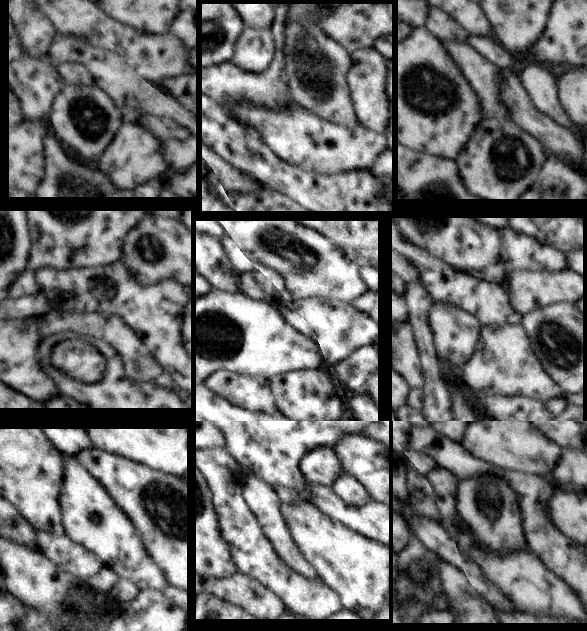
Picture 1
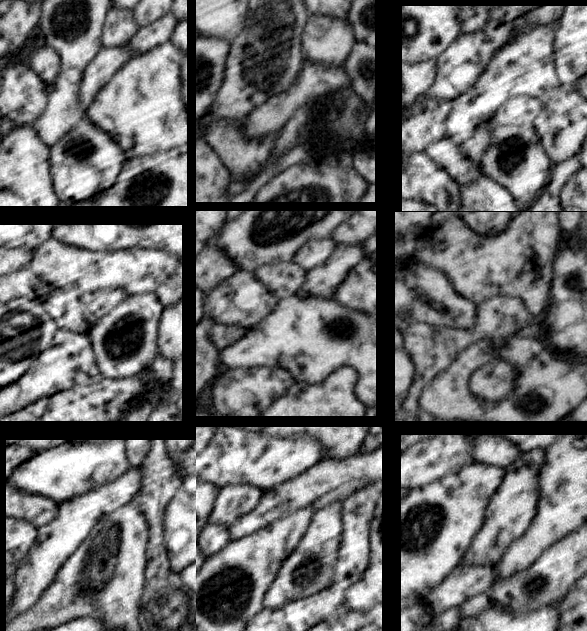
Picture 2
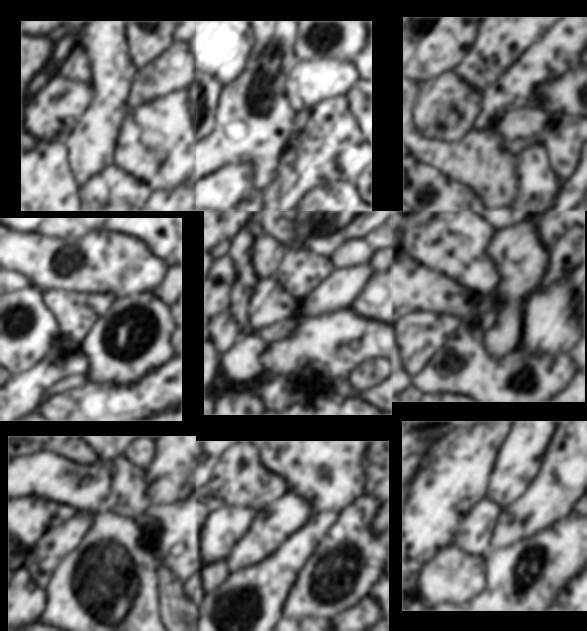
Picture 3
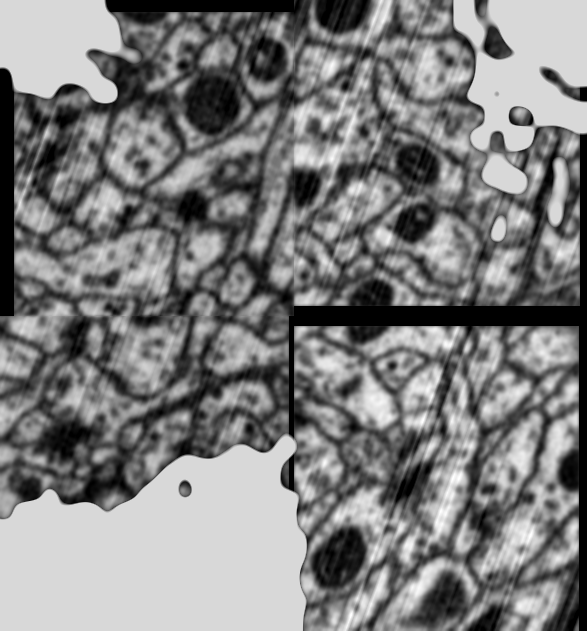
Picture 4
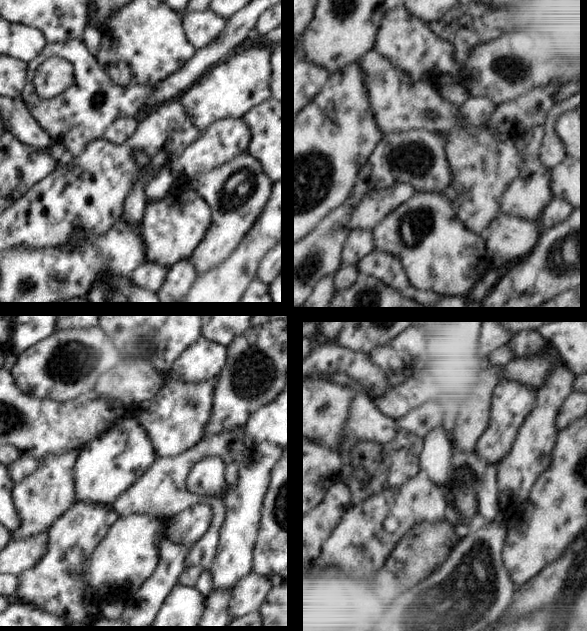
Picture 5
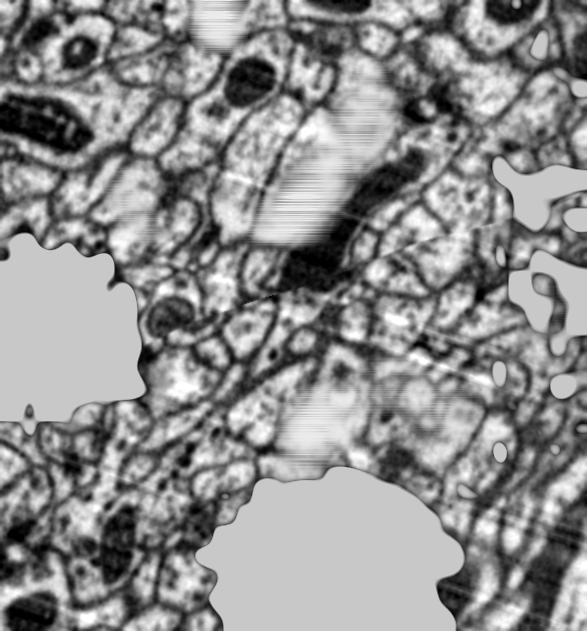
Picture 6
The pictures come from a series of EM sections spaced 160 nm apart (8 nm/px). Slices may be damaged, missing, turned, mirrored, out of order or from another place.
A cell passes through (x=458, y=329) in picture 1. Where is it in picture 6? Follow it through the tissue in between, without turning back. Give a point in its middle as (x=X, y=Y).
(x=176, y=378)

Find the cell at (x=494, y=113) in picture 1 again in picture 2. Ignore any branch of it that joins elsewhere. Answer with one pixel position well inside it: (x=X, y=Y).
(x=159, y=32)

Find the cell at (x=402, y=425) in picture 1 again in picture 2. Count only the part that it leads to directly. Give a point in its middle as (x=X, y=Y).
(x=201, y=371)

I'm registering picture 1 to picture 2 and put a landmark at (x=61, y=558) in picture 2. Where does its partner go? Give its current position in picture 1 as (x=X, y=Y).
(x=539, y=542)

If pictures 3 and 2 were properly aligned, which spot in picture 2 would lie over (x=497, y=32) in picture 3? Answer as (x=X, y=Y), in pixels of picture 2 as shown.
(x=495, y=21)

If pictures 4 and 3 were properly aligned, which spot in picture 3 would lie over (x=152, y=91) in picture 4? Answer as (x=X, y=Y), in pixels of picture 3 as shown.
(x=159, y=100)

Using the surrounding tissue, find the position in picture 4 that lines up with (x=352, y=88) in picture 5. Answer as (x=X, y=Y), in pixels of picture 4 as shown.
(x=352, y=87)

